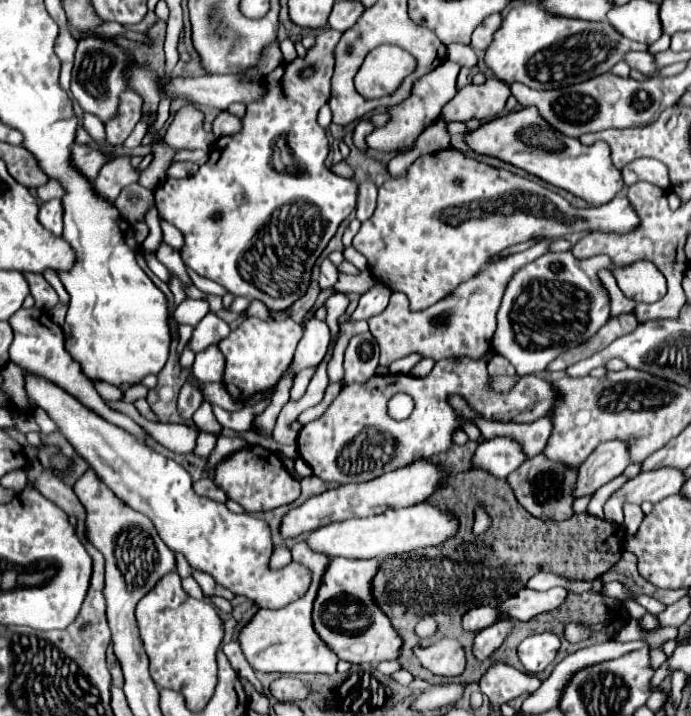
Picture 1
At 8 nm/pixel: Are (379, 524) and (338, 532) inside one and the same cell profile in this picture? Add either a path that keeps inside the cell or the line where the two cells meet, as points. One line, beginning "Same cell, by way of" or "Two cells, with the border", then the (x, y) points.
Same cell, by way of (359, 530)

